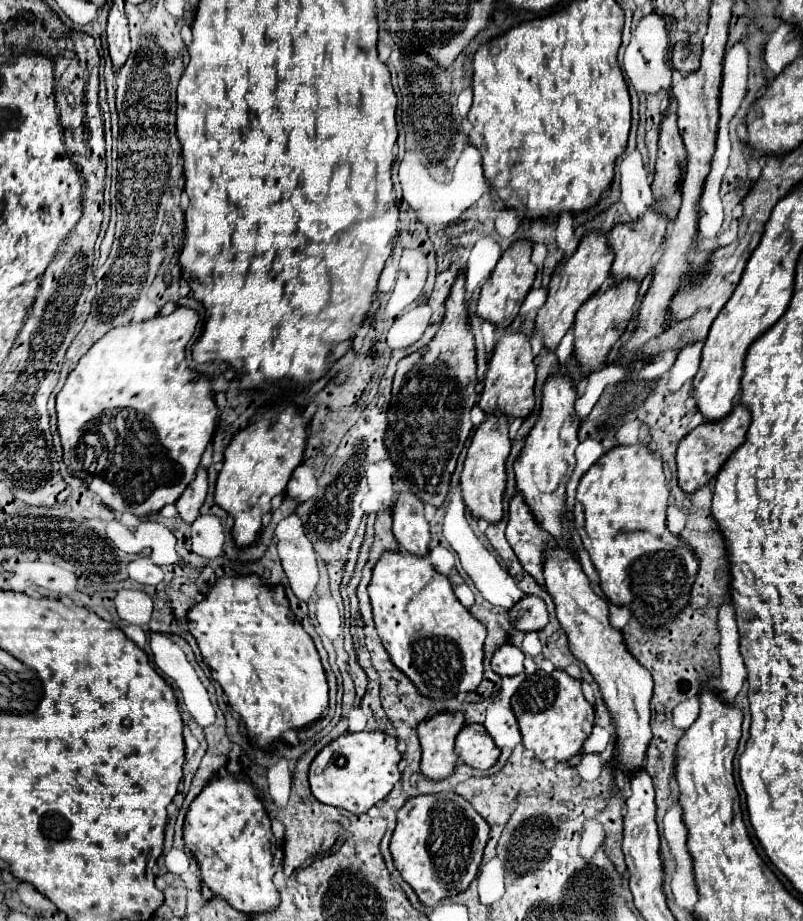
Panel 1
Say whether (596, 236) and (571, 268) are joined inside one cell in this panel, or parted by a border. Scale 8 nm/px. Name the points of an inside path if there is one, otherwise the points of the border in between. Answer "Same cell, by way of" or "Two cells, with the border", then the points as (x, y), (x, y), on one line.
Same cell, by way of (588, 268)

